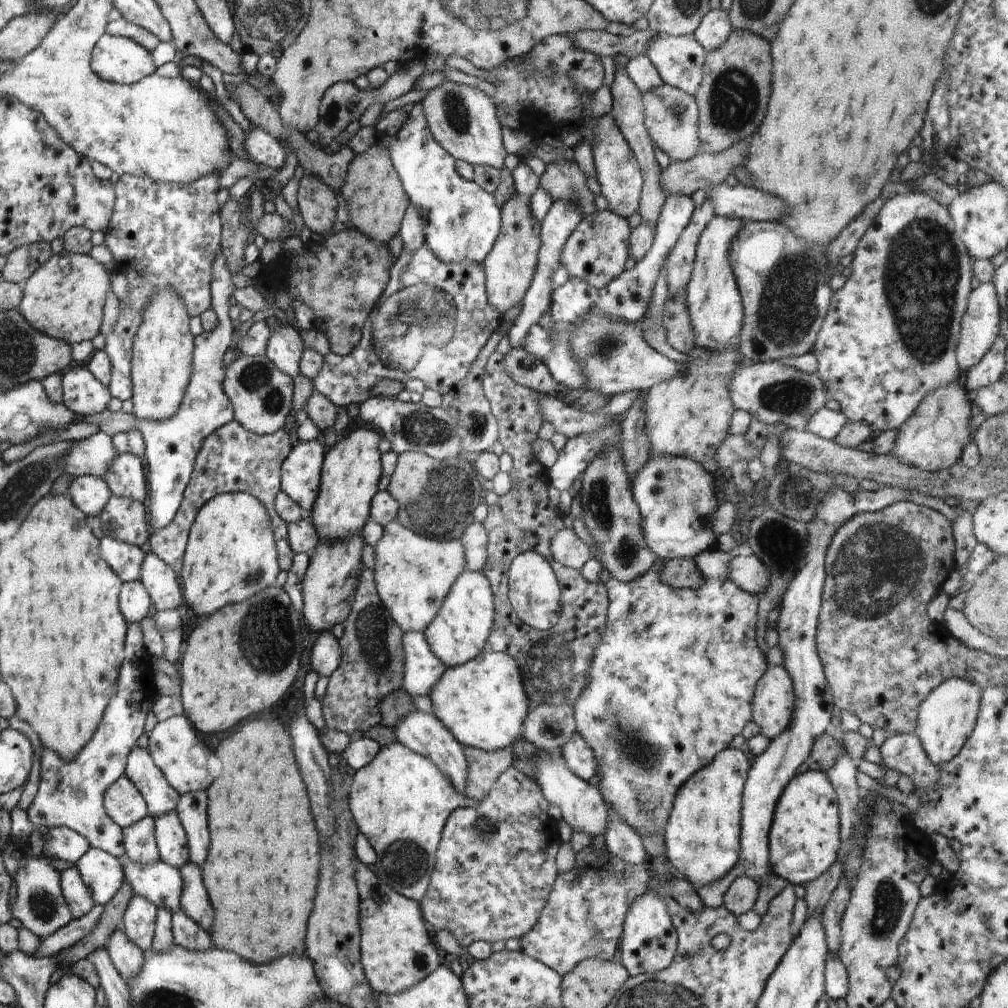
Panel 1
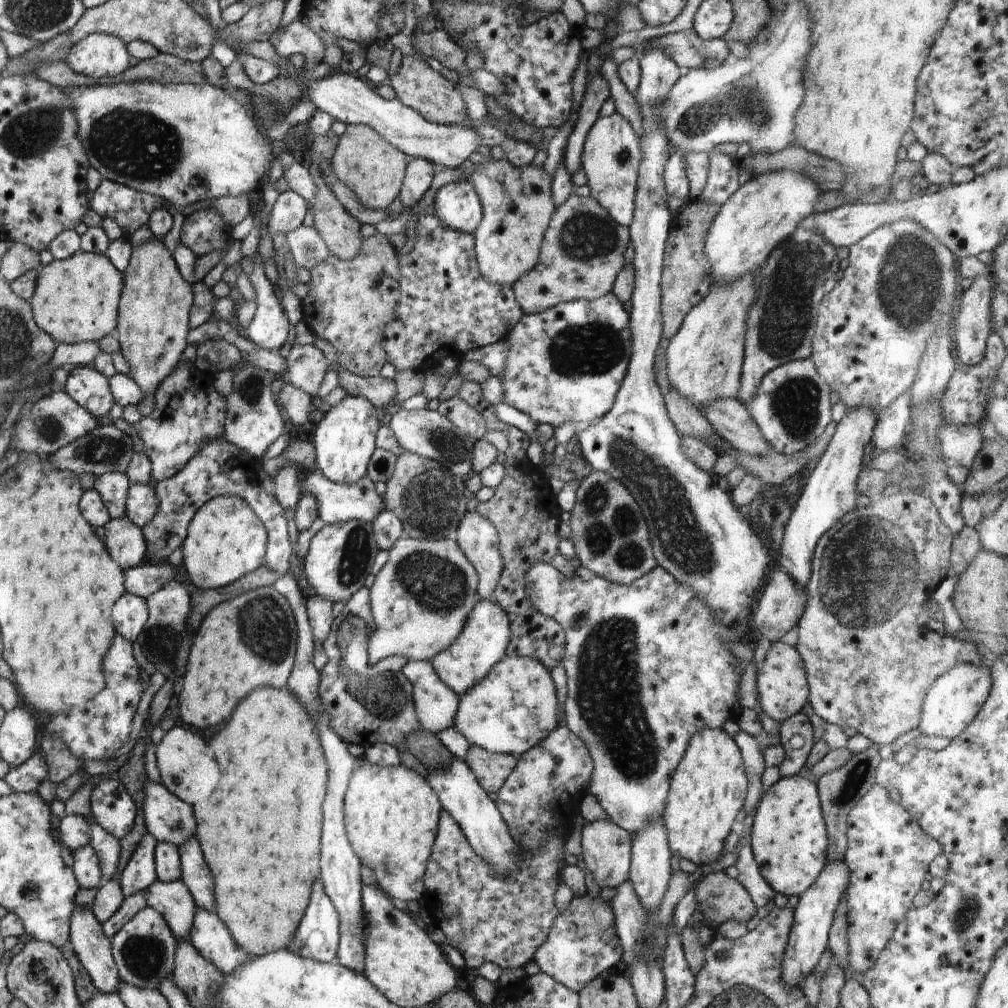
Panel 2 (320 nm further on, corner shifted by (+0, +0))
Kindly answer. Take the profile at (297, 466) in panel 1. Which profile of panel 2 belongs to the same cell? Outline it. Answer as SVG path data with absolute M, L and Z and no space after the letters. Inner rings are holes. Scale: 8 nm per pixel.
M301 471L301 474L303 479L299 481L299 486L302 494L312 493L314 495L319 508L318 516L325 524L341 523L350 519L372 523L386 509L385 500L376 493L376 489L373 488L373 482L366 475L355 483L346 484L328 480L320 472L316 474L314 472Z

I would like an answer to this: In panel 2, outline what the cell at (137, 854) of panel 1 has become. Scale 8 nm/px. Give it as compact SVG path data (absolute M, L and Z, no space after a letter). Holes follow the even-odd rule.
M147 832L131 854L130 860L118 880L125 897L146 890L157 879L156 843L157 840Z

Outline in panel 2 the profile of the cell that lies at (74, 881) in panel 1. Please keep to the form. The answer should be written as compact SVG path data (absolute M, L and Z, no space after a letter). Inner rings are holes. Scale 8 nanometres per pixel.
M76 907L71 916L72 935L69 939L80 964L85 966L94 986L100 993L118 993L121 977L117 963L113 959L112 940L105 935L104 925L94 916L90 909Z

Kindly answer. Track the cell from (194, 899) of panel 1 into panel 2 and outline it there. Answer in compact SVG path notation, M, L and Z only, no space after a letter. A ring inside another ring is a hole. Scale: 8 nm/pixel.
M197 908L190 934L192 946L226 977L254 958L236 944L228 927L216 913Z

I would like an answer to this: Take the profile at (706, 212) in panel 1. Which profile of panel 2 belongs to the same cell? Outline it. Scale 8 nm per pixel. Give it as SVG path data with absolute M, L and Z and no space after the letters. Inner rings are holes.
M716 152L709 154L709 169L702 198L722 206L738 190L738 161L730 155Z

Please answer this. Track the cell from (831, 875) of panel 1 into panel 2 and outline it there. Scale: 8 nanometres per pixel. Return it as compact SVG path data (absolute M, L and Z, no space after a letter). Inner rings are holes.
M872 743L864 752L852 755L844 766L838 770L827 772L817 779L813 779L818 789L821 809L827 824L827 835L829 845L827 848L827 858L830 861L843 860L847 847L847 816L849 810L864 796L872 785L876 782L875 774L877 766L881 763L879 753L880 744Z

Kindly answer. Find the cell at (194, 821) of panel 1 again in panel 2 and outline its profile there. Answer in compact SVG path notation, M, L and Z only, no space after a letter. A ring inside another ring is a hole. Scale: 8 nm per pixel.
M191 837L178 848L181 858L181 880L188 887L198 909L215 913L214 878L206 868L198 840Z

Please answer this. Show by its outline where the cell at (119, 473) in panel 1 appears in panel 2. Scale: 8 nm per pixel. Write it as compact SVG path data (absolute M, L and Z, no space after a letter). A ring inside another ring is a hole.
M131 482L128 496L128 515L138 528L146 528L158 512L158 499L150 485Z

